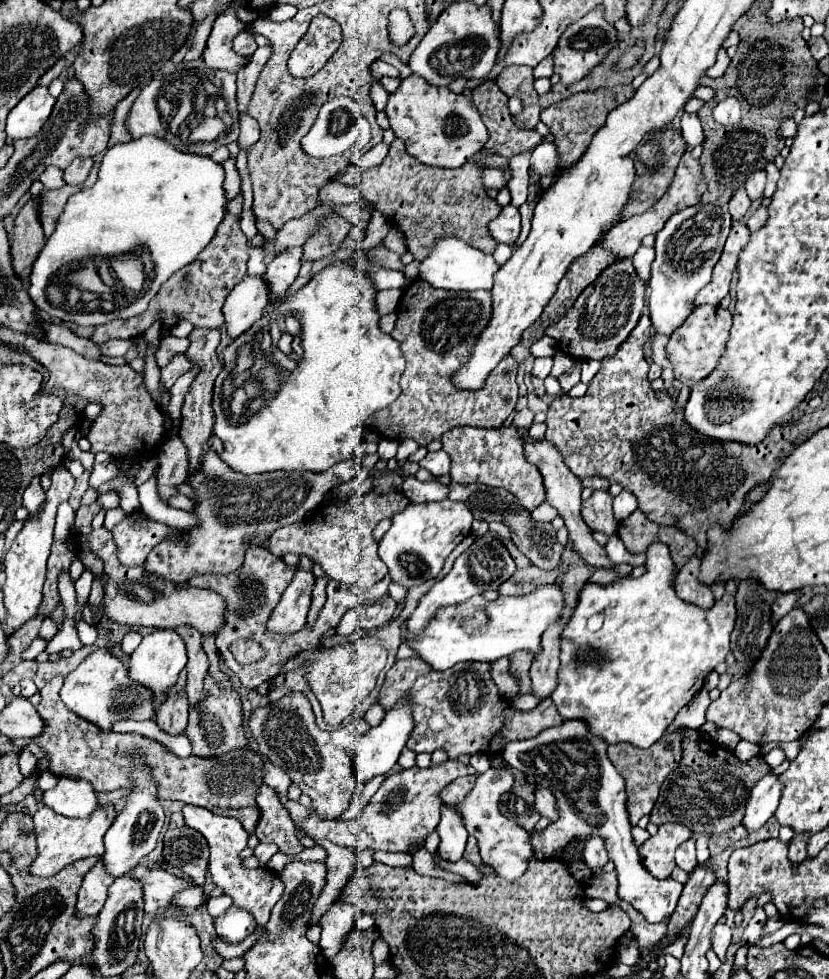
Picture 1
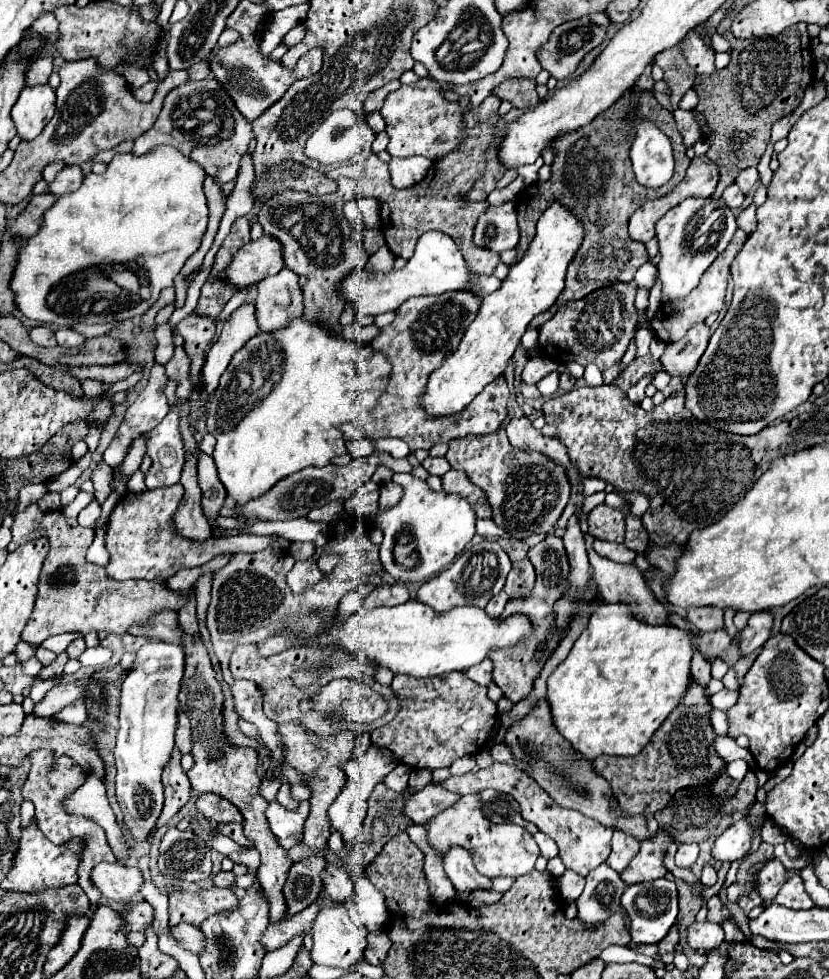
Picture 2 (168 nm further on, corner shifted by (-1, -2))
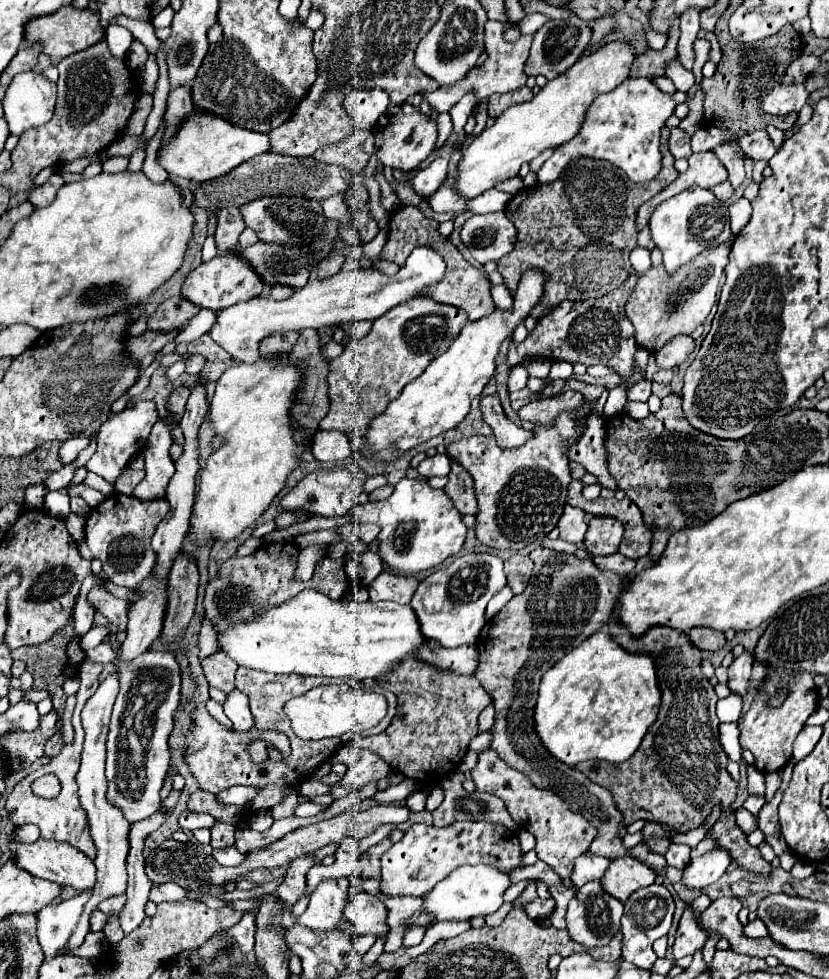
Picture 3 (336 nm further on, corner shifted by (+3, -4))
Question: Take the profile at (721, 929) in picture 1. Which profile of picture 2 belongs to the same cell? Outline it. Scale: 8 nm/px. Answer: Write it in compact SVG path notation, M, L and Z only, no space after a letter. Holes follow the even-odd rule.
M693 923L689 929L687 929L687 941L693 949L705 949L705 951L711 951L711 949L717 949L723 941L725 941L725 933L723 933L723 927L721 925L715 925L715 923Z

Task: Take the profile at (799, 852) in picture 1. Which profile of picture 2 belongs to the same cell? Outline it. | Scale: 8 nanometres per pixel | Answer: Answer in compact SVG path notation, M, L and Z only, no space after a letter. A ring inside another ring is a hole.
M793 875L780 889L773 901L763 901L761 905L767 908L769 905L779 904L790 909L810 909L813 901L805 891L804 883L799 875Z

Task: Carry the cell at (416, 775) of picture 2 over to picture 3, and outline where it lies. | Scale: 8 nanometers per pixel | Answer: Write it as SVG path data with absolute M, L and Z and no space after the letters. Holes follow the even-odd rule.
M415 791L415 793L411 793L411 795L407 797L405 805L407 805L407 809L409 809L411 813L417 813L417 811L423 811L423 809L425 809L425 801L427 801L427 795L421 793L421 791Z

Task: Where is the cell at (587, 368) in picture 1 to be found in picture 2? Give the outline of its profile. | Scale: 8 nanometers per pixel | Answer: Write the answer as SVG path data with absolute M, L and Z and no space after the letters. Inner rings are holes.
M587 365L583 379L585 379L587 385L601 385L603 383L603 373L597 365Z

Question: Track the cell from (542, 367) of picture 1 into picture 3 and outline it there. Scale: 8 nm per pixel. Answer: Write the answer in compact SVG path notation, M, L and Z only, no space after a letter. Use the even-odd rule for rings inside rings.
M517 365L517 367L513 367L511 369L511 373L509 373L509 381L507 381L507 389L513 393L513 391L519 391L519 389L523 389L525 387L525 383L527 383L527 369L523 367L523 365Z

